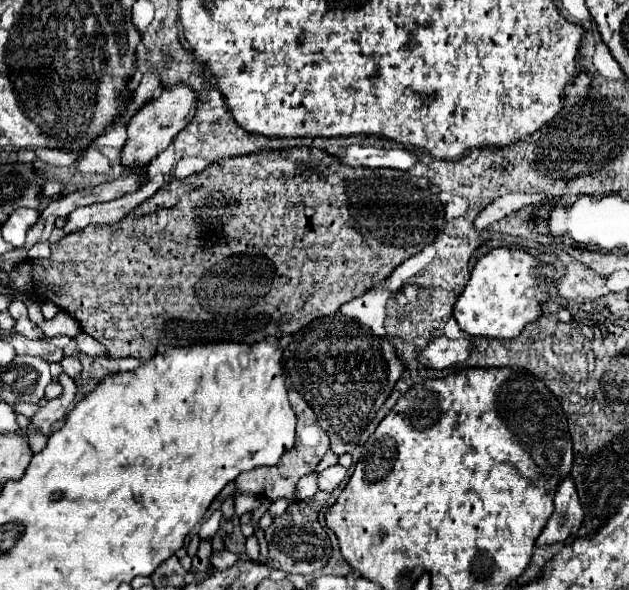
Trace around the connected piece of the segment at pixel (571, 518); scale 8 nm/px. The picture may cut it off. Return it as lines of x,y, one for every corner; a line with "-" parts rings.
566,475
560,481
560,485
556,487
554,505
556,505
556,509
554,509
552,517
548,519
546,527
542,529
536,545
566,541
570,535
574,535
580,529
584,513
580,507
580,499
578,499
572,475

